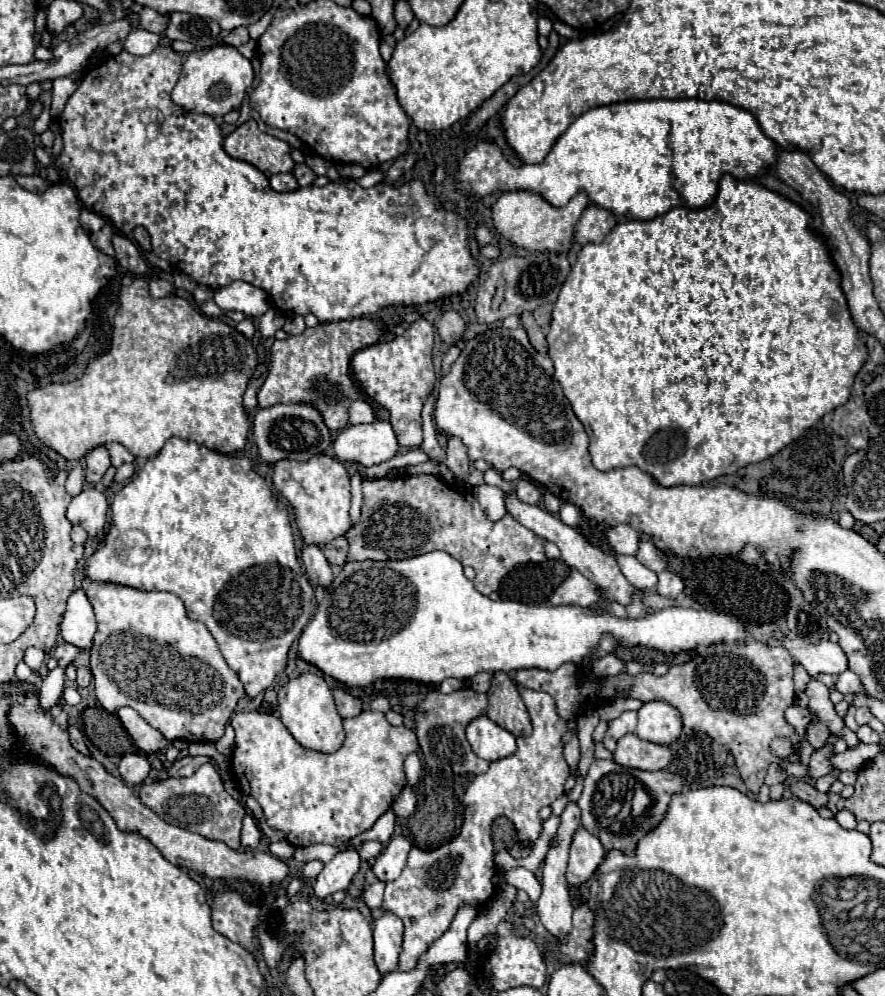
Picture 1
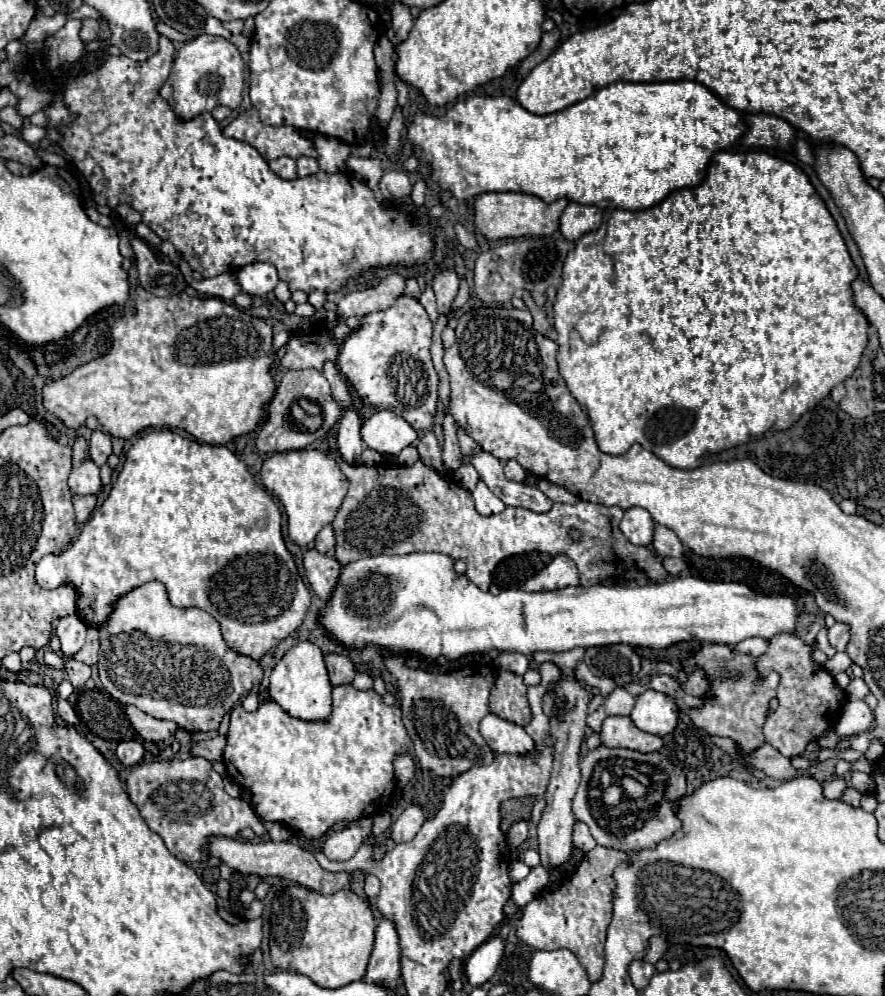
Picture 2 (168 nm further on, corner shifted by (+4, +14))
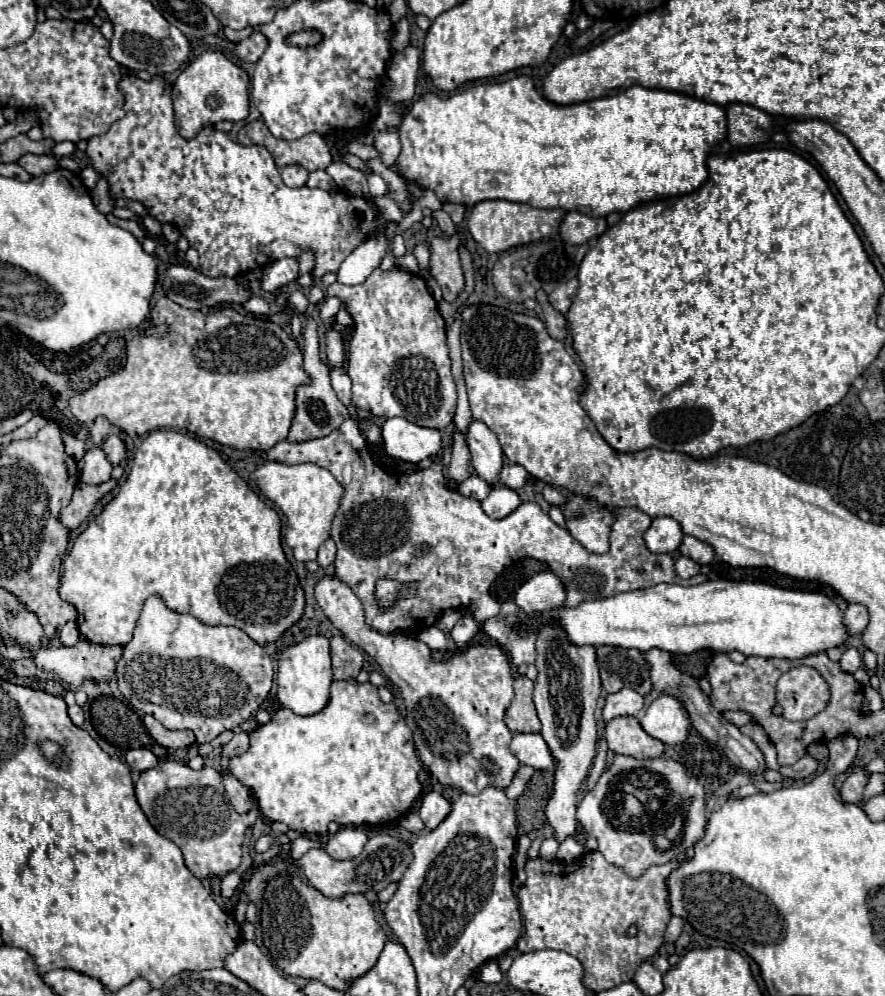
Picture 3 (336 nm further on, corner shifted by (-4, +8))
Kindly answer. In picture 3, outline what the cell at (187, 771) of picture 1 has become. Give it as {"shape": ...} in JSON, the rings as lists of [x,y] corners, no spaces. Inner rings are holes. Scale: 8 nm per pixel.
{"shape":[[[239,732],[239,734],[233,736],[233,740],[231,740],[229,744],[223,746],[221,756],[227,756],[227,758],[239,756],[239,754],[243,754],[247,748],[249,748],[249,736],[247,736],[247,732]]]}

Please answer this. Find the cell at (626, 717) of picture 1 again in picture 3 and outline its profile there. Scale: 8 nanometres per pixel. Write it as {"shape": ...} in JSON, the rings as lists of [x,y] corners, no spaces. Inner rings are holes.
{"shape":[[[631,688],[609,694],[603,706],[603,720],[611,722],[617,716],[637,716],[643,710],[643,696]]]}

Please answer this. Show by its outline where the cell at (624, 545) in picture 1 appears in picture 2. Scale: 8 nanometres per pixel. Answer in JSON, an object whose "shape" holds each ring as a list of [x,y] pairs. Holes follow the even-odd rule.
{"shape":[[[629,508],[621,520],[621,530],[625,538],[637,546],[649,546],[653,542],[655,520],[645,512],[645,508]]]}

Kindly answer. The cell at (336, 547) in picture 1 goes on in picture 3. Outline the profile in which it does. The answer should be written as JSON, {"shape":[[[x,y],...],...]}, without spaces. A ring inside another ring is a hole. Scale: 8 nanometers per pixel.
{"shape":[[[331,538],[325,540],[325,542],[321,544],[321,548],[319,548],[319,556],[317,556],[319,566],[321,566],[321,568],[327,568],[329,564],[333,564],[333,560],[335,560],[335,552],[337,552],[335,542],[333,542]]]}

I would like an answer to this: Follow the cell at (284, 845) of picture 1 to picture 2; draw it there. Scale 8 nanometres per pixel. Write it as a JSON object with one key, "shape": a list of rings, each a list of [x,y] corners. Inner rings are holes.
{"shape":[[[185,758],[169,762],[149,762],[131,768],[125,788],[133,804],[139,808],[147,826],[157,832],[169,852],[185,864],[203,862],[209,858],[209,838],[235,838],[239,830],[251,828],[262,836],[266,828],[245,798],[231,798],[223,790],[223,776],[219,776],[205,758]]]}

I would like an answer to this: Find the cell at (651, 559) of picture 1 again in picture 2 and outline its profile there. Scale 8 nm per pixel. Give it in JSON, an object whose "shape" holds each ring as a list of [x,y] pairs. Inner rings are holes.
{"shape":[[[657,526],[655,528],[653,550],[661,558],[665,558],[665,556],[683,556],[685,554],[685,546],[677,538],[677,534],[671,528],[665,528],[665,526]]]}

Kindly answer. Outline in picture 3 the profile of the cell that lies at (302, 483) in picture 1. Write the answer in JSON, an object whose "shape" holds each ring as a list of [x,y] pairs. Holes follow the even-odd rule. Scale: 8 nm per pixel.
{"shape":[[[265,462],[253,472],[253,480],[265,498],[277,504],[287,518],[287,534],[285,542],[291,546],[295,560],[309,562],[317,558],[319,546],[331,534],[331,522],[339,510],[345,488],[337,482],[337,478],[317,466],[317,464],[283,464],[283,462]]]}

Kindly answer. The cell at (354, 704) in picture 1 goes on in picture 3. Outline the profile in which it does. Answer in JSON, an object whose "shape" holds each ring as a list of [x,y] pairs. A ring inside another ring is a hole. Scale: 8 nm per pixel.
{"shape":[[[343,636],[331,638],[331,660],[335,680],[355,680],[363,666],[363,652]]]}

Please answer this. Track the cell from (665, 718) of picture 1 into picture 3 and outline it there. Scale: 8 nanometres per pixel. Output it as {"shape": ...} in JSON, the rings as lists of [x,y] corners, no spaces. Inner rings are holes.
{"shape":[[[661,694],[645,710],[645,714],[641,718],[641,726],[651,738],[657,738],[663,744],[675,746],[675,744],[685,742],[691,720],[689,720],[685,706],[681,706],[681,702],[677,702],[677,698]]]}

